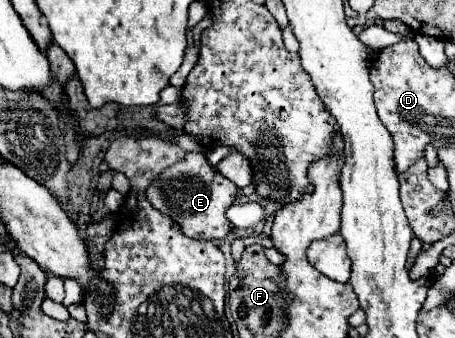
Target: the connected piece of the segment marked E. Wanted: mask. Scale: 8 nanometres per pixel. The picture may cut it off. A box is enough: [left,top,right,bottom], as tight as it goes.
[147,152,237,240]

